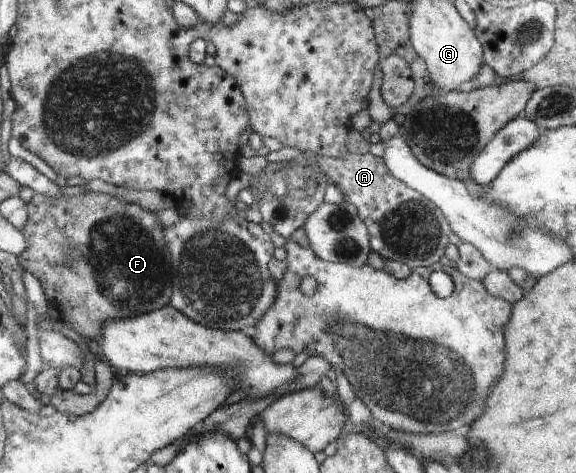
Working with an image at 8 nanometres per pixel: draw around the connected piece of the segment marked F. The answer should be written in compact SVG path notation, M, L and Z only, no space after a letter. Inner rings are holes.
M96 192L62 199L36 194L26 208L28 221L20 231L28 246L17 256L18 261L26 272L40 281L46 298L60 314L61 321L68 323L78 335L100 343L102 327L108 321L146 315L172 302L170 251L154 213Z

